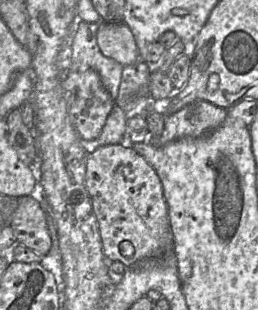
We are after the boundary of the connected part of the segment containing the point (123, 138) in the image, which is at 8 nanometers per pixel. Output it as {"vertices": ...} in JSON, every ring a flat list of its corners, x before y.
{"vertices":[[118,105,110,111,100,135,94,140,83,140,82,146,89,154,108,144,132,145,128,142,127,114]]}

